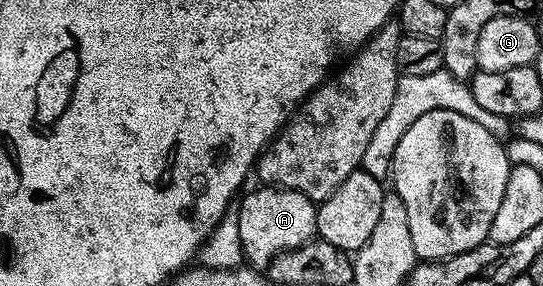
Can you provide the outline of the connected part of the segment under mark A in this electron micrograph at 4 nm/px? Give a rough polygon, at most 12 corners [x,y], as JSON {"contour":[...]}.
{"contour":[[293,189],[245,192],[244,260],[266,267],[317,236],[317,202]]}

